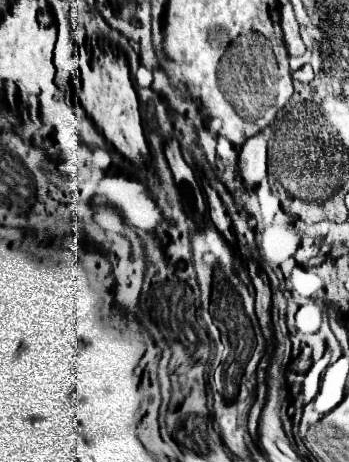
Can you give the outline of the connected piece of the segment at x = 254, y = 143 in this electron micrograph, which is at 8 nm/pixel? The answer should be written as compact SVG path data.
M264 135L250 137L238 157L238 177L246 189L256 189L266 177L266 141Z

